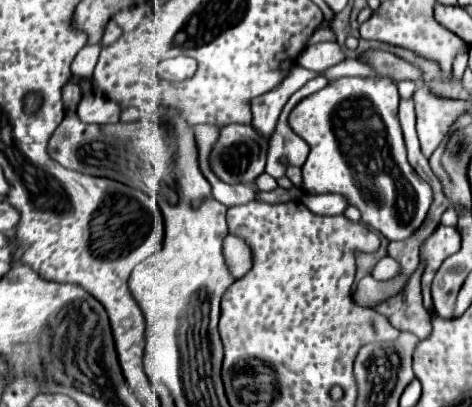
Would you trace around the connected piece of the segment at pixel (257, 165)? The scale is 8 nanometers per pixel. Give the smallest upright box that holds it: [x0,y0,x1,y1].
[210,124,270,184]

